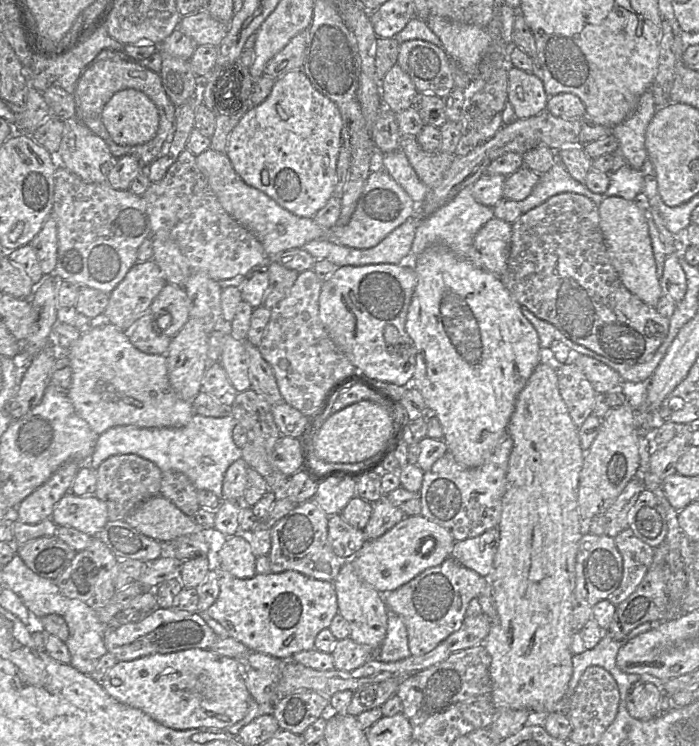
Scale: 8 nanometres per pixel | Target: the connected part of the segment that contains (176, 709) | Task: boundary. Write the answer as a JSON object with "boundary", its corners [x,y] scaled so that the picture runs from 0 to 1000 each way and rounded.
{"boundary":[[[298,870],[225,875],[187,886],[169,886],[144,917],[170,941],[196,949],[229,971],[252,979],[323,977],[352,960],[361,936],[340,886]]]}

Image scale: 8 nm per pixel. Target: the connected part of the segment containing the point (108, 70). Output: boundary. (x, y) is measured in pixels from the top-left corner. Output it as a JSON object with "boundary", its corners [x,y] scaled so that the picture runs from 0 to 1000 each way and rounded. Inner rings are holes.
{"boundary":[[[163,68],[159,76],[134,80],[116,99],[104,125],[109,138],[109,158],[120,165],[133,178],[144,184],[166,212],[189,208],[199,213],[205,223],[212,224],[232,204],[235,206],[245,193],[252,160],[252,142],[237,126],[229,98],[223,98],[195,82],[187,80],[176,68]],[[189,118],[205,123],[222,139],[227,151],[227,169],[220,184],[205,193],[169,194],[152,174],[144,153],[150,139],[166,123]]]}

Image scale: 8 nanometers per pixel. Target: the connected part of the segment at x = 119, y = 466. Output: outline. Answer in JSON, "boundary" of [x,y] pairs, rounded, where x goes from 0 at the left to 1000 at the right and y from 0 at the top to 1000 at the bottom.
{"boundary":[[[195,609],[163,610],[139,629],[139,655],[134,661],[150,673],[157,698],[179,697],[207,670],[229,664],[232,631],[217,618]]]}

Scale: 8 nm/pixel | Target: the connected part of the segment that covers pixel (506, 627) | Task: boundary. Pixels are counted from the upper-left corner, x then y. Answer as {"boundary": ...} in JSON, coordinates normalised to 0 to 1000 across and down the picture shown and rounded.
{"boundary":[[[774,485],[741,529],[725,572],[734,598],[727,618],[717,696],[711,705],[714,727],[704,767],[694,773],[702,788],[711,828],[702,832],[700,849],[688,865],[702,881],[702,936],[710,952],[755,950],[771,960],[783,957],[805,938],[818,905],[815,865],[823,753],[828,727],[834,716],[841,714],[827,684],[828,639],[837,610],[827,576],[801,529],[797,497]]]}

